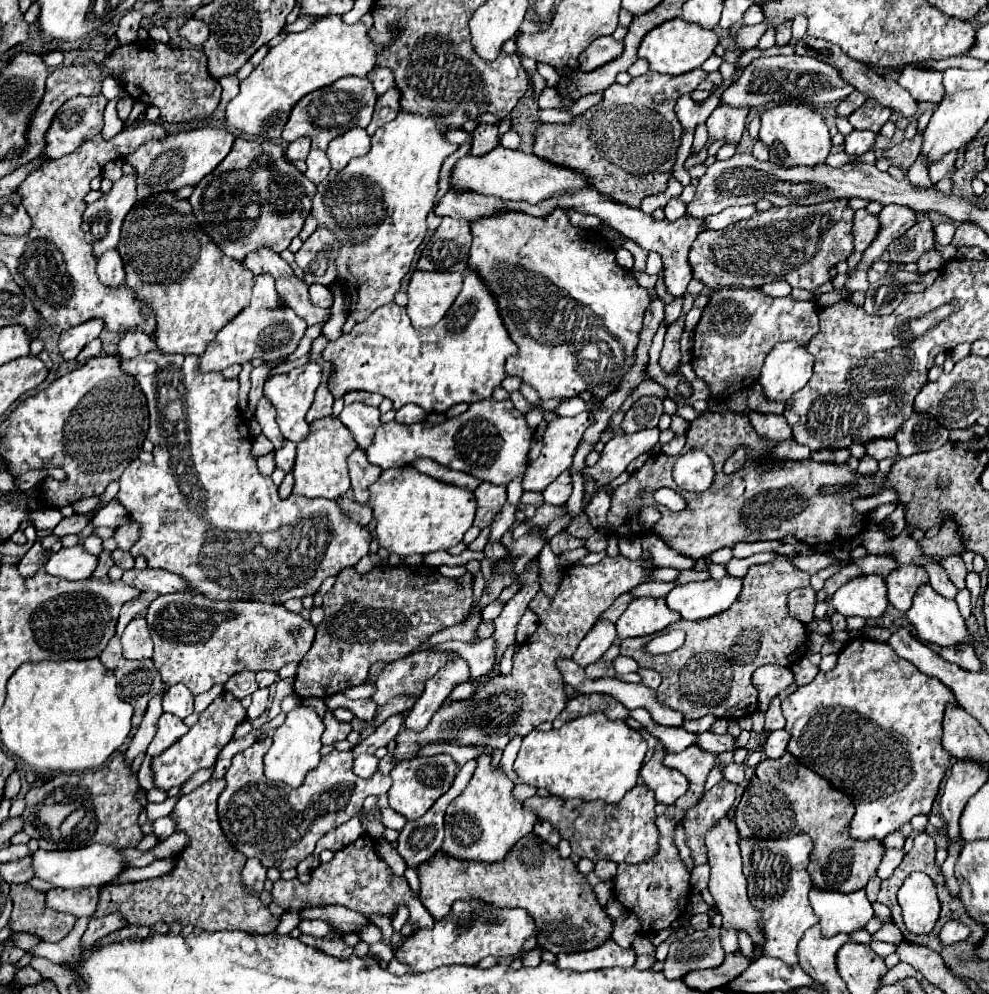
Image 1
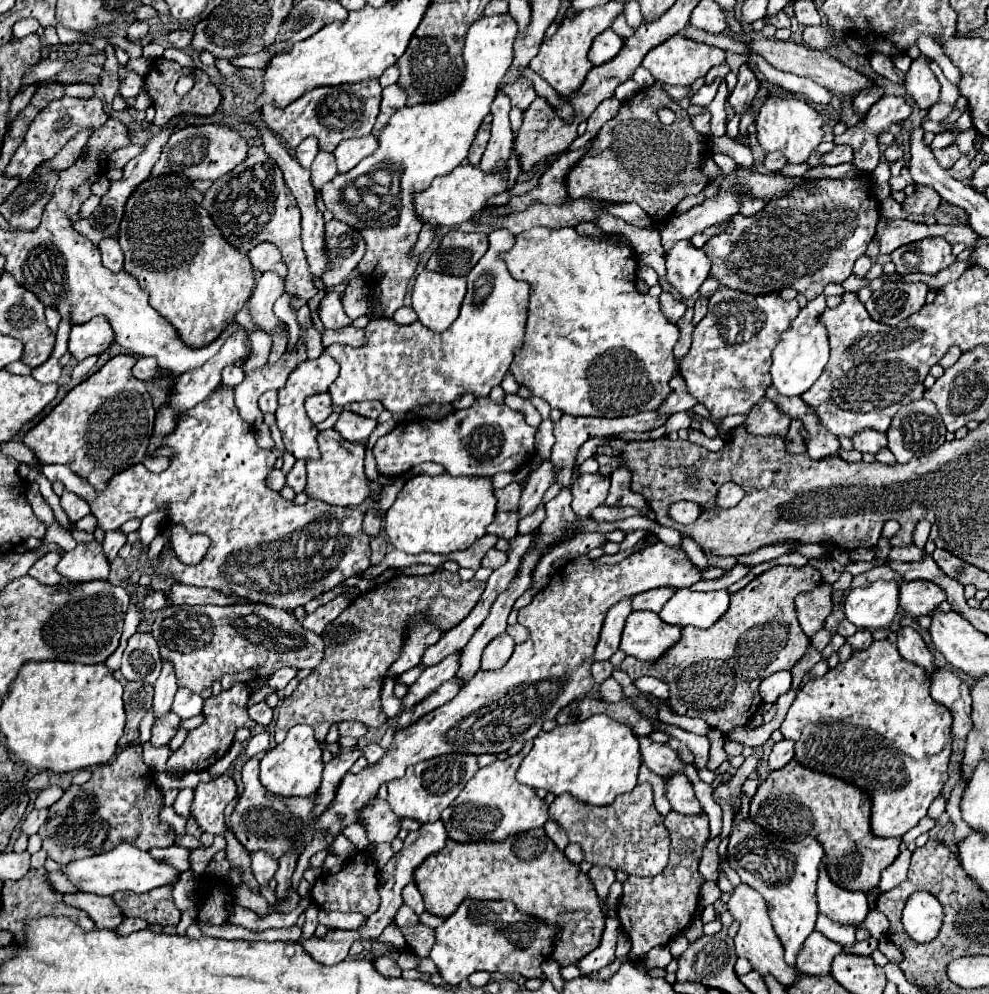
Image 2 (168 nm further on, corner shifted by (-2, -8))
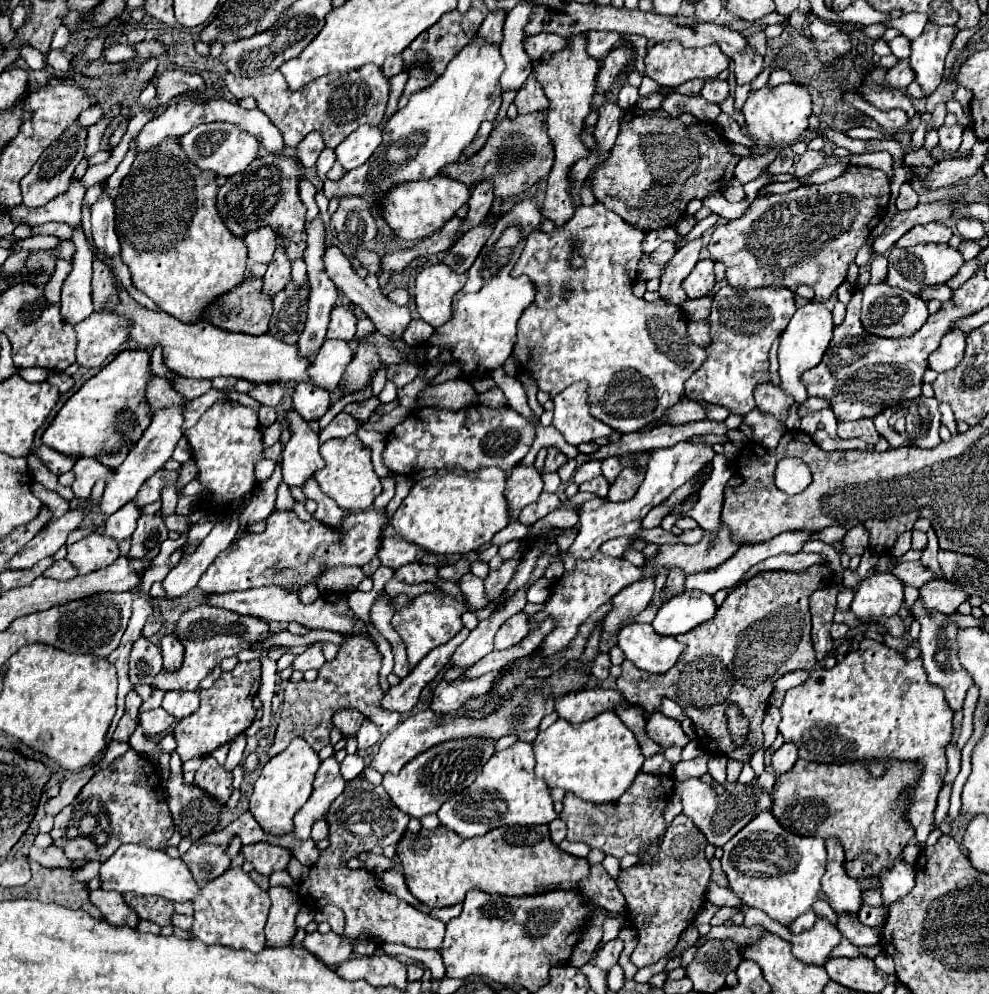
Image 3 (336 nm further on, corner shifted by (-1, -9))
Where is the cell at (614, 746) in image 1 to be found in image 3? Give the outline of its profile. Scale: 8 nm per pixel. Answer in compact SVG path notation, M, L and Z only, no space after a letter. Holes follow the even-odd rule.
M610 710L576 726L558 718L550 728L538 732L534 754L536 778L544 780L550 788L564 788L588 802L614 802L628 790L644 762L636 738Z

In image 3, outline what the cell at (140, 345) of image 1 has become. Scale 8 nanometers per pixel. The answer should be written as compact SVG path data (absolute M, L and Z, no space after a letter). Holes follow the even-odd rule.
M154 378L148 384L146 398L148 398L152 412L156 412L156 408L168 408L168 404L180 404L180 398L184 398L184 396L174 392L166 378Z

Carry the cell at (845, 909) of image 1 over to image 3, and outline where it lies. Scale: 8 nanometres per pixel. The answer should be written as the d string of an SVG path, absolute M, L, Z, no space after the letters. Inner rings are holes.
M826 840L828 866L822 876L822 890L828 896L828 902L838 912L858 912L862 906L862 892L856 880L848 878L844 872L844 850L840 840Z

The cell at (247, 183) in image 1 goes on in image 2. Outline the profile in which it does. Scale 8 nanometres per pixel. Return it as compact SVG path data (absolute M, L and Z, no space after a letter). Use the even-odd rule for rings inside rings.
M261 145L249 147L249 155L243 163L213 181L203 197L203 207L225 241L229 241L229 245L233 245L239 253L249 253L251 247L257 247L257 243L263 241L277 245L285 265L289 267L289 275L285 279L285 289L289 295L309 301L317 293L301 247L301 209L297 207L293 193L285 187L281 169L273 163L273 159L269 159L269 155L265 155Z

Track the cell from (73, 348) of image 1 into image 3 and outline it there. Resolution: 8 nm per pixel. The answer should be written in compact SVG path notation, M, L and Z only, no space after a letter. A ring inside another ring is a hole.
M94 312L74 328L78 334L76 358L78 364L86 368L102 366L106 358L128 340L128 324L124 324L120 316L110 316L110 312Z

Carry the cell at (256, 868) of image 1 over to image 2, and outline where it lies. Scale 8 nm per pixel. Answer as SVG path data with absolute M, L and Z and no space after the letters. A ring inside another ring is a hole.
M257 851L251 855L251 869L253 869L253 875L259 881L259 885L265 887L277 871L277 861L273 857L269 857L267 853Z

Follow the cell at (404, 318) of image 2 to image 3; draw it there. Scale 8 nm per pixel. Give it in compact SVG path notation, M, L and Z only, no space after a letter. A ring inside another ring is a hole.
M412 320L408 330L404 332L404 342L408 346L422 344L422 342L426 342L432 336L432 332L434 332L434 328L430 324L426 324L424 320Z

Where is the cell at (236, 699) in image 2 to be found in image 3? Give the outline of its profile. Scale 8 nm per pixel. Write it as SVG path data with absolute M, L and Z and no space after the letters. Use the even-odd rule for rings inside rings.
M250 660L250 662L238 662L232 672L222 672L220 678L208 690L200 690L198 710L174 726L176 752L182 758L182 762L196 756L200 758L208 756L214 748L242 734L256 718L252 700L258 694L258 688L260 688L260 662Z

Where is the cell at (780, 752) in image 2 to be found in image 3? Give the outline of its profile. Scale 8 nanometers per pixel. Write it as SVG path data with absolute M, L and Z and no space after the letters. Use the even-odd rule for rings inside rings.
M784 744L780 750L774 752L772 768L776 774L784 774L784 772L792 770L796 760L798 760L798 748L794 744Z

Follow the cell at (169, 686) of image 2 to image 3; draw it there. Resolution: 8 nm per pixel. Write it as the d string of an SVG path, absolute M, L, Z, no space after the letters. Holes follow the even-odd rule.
M168 634L162 638L162 658L164 658L164 668L176 672L182 664L184 658L184 648L180 648L180 640L176 636Z

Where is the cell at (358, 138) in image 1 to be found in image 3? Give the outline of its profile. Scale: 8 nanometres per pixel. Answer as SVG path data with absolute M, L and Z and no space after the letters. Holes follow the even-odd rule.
M360 126L336 148L338 162L344 166L344 170L354 170L372 156L380 142L382 142L380 126Z

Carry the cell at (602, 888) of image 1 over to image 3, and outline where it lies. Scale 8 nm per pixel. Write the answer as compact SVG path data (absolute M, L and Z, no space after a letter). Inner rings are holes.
M616 938L616 940L604 944L604 948L596 954L594 966L598 966L598 968L602 968L602 970L608 972L608 970L618 962L618 956L620 956L622 948L624 948L624 942L622 942L620 938Z

